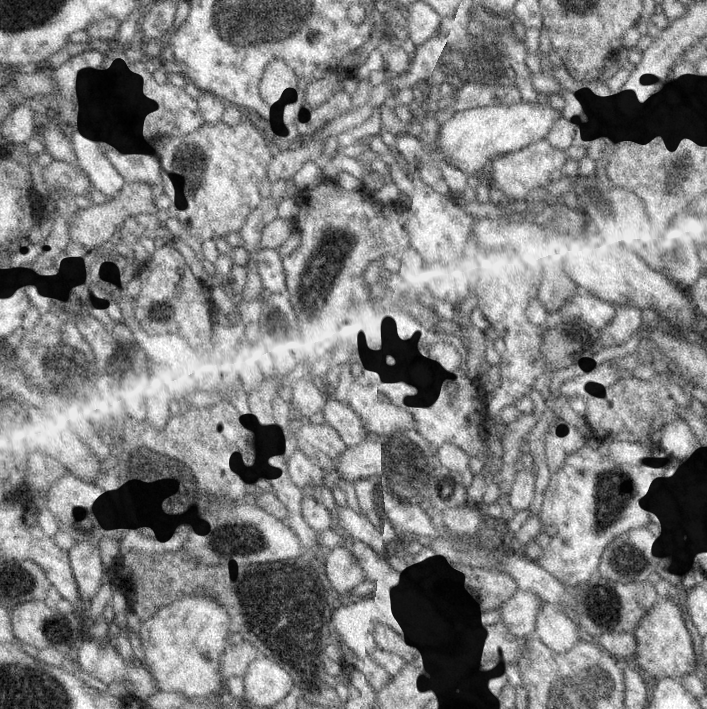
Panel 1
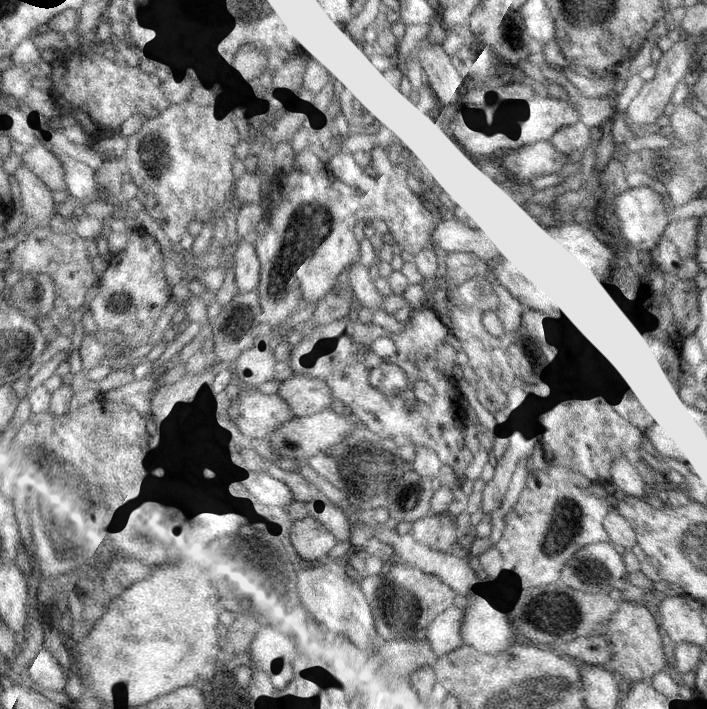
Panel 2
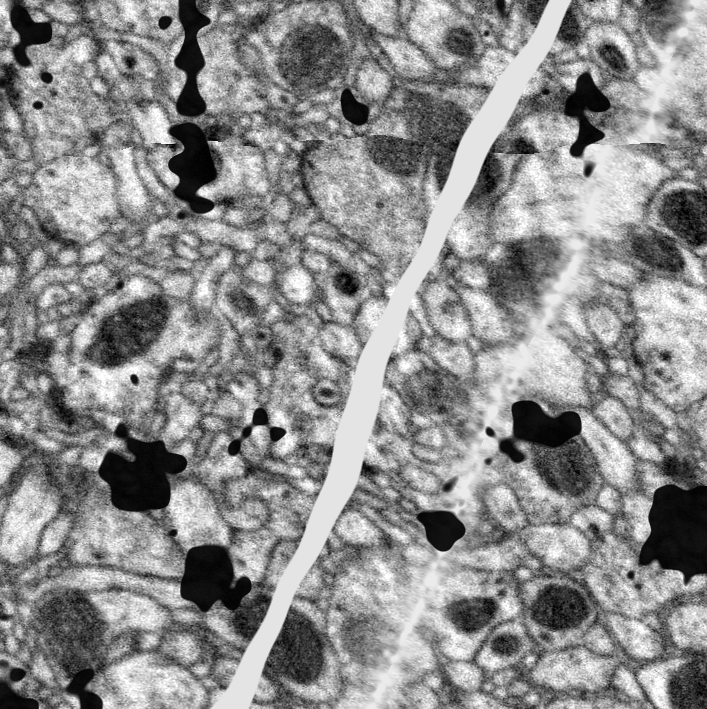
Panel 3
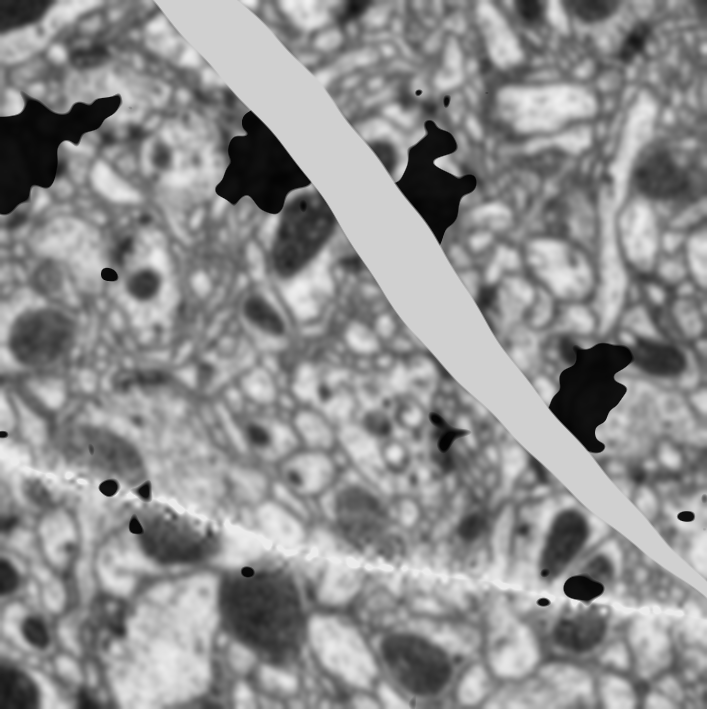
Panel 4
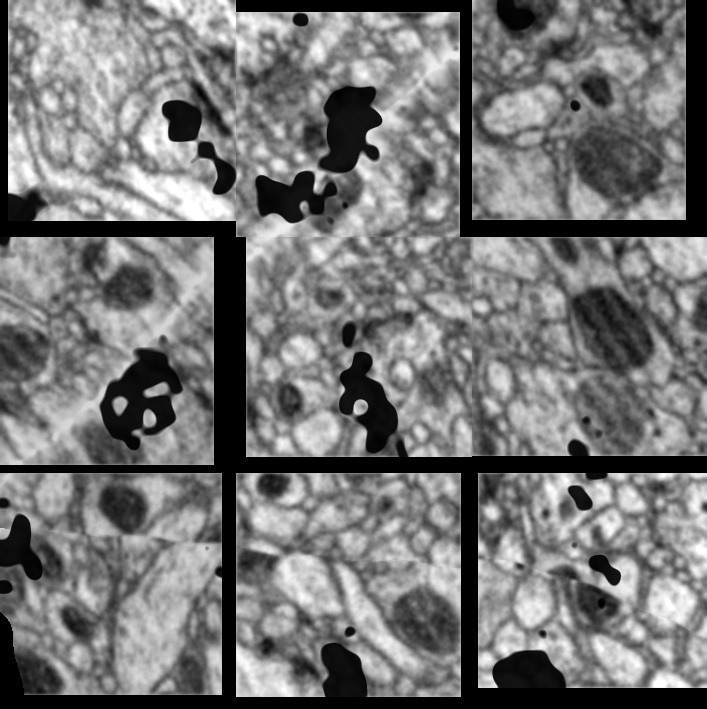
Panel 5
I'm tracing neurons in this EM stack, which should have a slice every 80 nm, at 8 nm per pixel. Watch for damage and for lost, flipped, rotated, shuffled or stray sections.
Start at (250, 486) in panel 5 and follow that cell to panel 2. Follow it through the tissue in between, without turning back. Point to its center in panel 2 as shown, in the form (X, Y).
(270, 491)

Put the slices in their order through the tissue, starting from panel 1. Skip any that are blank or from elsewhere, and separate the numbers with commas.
1, 2, 4, 3, 5

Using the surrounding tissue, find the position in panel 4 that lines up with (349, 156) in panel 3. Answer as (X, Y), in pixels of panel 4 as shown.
(123, 420)

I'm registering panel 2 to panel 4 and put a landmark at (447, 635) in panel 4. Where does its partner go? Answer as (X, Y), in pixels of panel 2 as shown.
(424, 580)

